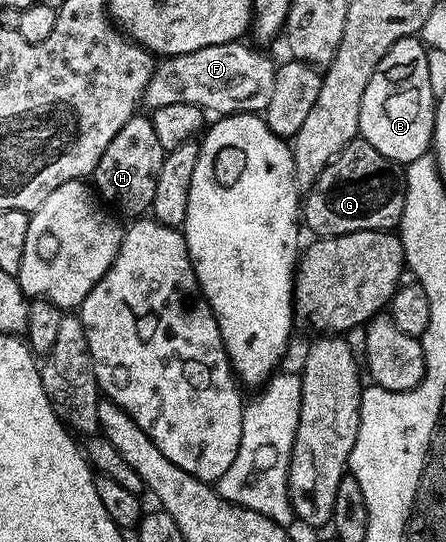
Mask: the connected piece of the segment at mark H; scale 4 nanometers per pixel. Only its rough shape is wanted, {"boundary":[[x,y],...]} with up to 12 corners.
{"boundary":[[134,114],[94,168],[99,198],[128,219],[155,197],[166,151]]}

